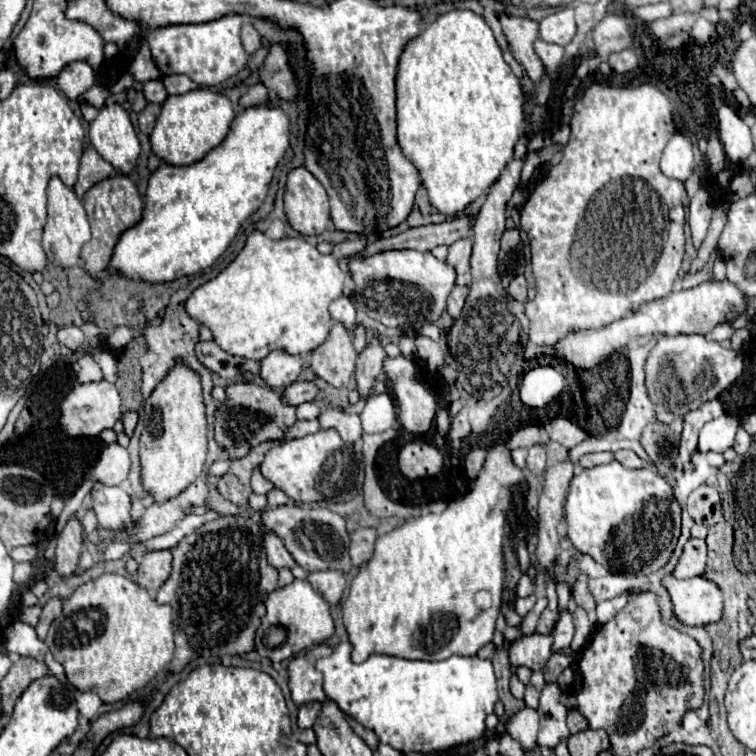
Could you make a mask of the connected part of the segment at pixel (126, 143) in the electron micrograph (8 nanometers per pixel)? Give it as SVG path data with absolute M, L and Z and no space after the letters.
M106 104L90 124L90 142L96 152L120 174L130 174L138 162L140 142L128 112L116 104Z

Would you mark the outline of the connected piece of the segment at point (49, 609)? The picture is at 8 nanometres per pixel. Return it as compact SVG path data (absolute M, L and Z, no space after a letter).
M50 598L48 604L42 608L42 616L40 616L40 622L38 622L38 626L36 626L36 632L38 632L38 636L40 636L42 640L46 638L46 632L48 632L48 628L50 628L52 620L54 620L56 616L60 616L62 604L64 604L62 598Z

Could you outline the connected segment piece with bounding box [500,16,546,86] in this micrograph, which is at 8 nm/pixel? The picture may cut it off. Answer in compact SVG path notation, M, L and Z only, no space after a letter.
M500 16L500 24L508 38L512 56L518 64L522 64L522 68L526 68L526 74L534 82L534 86L538 86L546 74L542 60L534 52L534 40L538 38L538 22L532 22L528 18Z

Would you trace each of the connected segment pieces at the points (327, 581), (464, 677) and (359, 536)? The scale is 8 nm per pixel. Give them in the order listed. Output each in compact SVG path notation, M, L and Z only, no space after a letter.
M322 570L322 572L310 572L306 580L312 584L312 588L316 588L316 592L324 596L324 600L328 600L330 606L336 606L340 602L346 586L346 574L336 570Z
M348 642L338 644L332 656L316 662L316 670L324 676L326 696L364 728L372 728L382 744L400 752L444 752L486 734L484 720L498 700L490 660L450 656L442 662L422 662L372 654L366 662L354 664L350 650Z
M358 528L352 534L352 544L350 544L350 556L354 566L362 566L364 562L368 562L372 558L374 552L374 542L376 542L378 534L374 528Z

